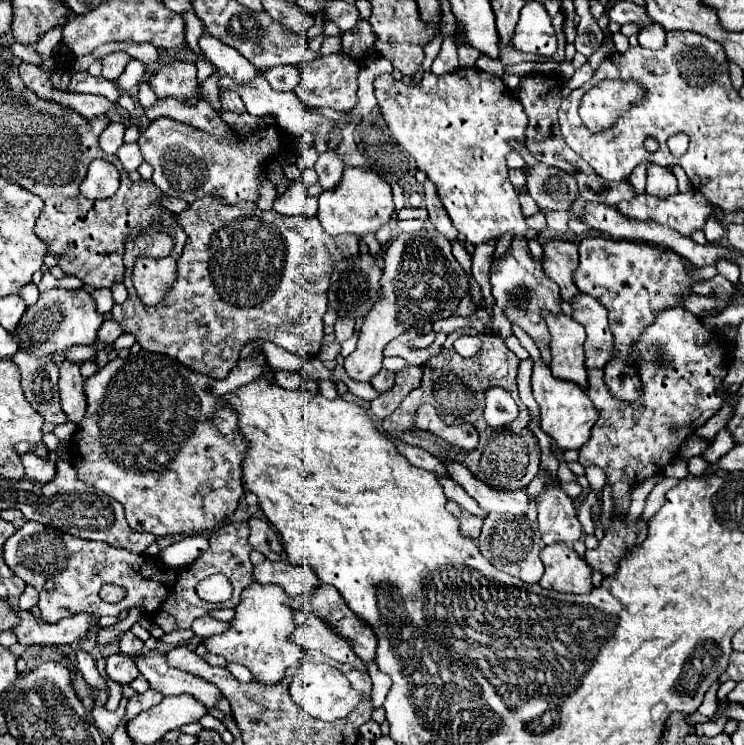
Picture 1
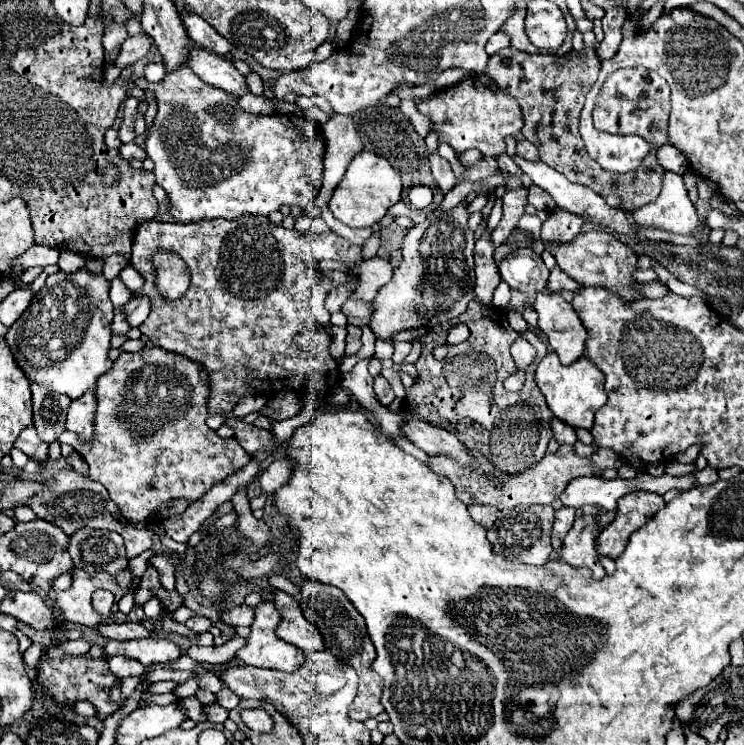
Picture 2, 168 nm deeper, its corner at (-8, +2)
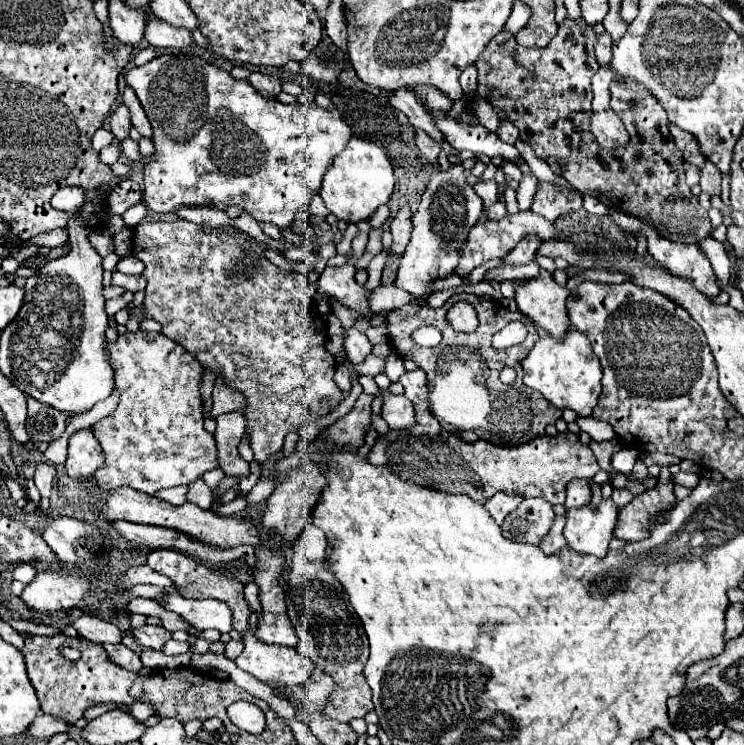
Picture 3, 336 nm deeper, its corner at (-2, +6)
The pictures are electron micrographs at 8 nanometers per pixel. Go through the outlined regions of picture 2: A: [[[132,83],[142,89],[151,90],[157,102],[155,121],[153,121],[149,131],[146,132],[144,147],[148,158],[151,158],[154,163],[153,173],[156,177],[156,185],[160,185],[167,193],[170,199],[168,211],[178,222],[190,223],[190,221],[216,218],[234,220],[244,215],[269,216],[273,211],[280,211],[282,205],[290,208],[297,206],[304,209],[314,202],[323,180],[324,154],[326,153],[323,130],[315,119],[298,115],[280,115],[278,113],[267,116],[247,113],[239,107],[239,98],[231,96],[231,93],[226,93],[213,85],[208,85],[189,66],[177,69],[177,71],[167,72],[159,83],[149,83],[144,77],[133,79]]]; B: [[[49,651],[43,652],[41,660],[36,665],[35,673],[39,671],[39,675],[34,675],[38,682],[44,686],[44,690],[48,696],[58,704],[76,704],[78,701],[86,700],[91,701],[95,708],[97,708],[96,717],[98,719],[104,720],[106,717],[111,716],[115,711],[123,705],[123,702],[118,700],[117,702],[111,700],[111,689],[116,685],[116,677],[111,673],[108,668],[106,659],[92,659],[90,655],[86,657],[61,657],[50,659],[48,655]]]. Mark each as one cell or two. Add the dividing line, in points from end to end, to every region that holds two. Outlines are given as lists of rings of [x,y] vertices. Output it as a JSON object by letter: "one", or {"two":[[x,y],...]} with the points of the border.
{"A":"one","B":"one"}

